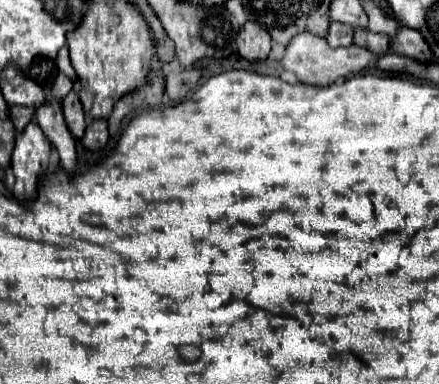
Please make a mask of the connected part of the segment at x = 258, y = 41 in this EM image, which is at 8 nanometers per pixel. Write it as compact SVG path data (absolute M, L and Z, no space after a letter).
M247 22L237 34L237 50L239 50L239 56L249 62L267 60L271 50L271 38L267 30L261 30L257 24Z

